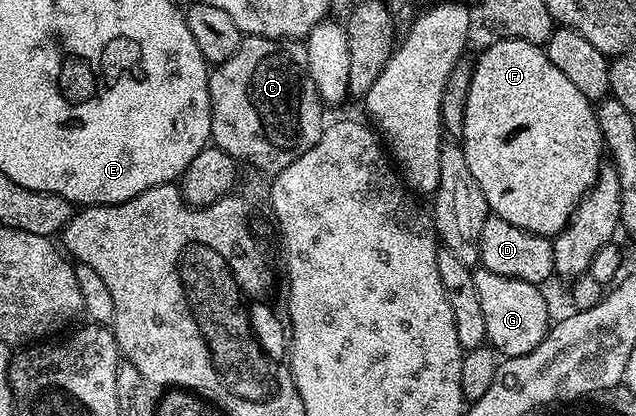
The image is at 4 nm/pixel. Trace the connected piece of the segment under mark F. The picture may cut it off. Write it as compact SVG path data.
M499 38L496 41L496 44L489 45L480 54L479 60L474 61L475 69L469 86L469 98L465 102L465 130L461 137L465 162L469 162L469 170L473 170L473 178L477 178L477 186L481 186L487 199L488 209L494 215L505 218L505 222L513 222L513 226L521 226L521 230L554 238L566 224L571 222L571 216L583 201L583 195L595 185L599 177L599 169L604 167L605 145L599 129L599 120L595 117L592 101L587 100L585 94L581 94L581 90L577 90L577 86L573 86L573 82L565 78L565 74L561 74L557 66L553 66L553 62L549 62L546 51L540 45L506 38Z

